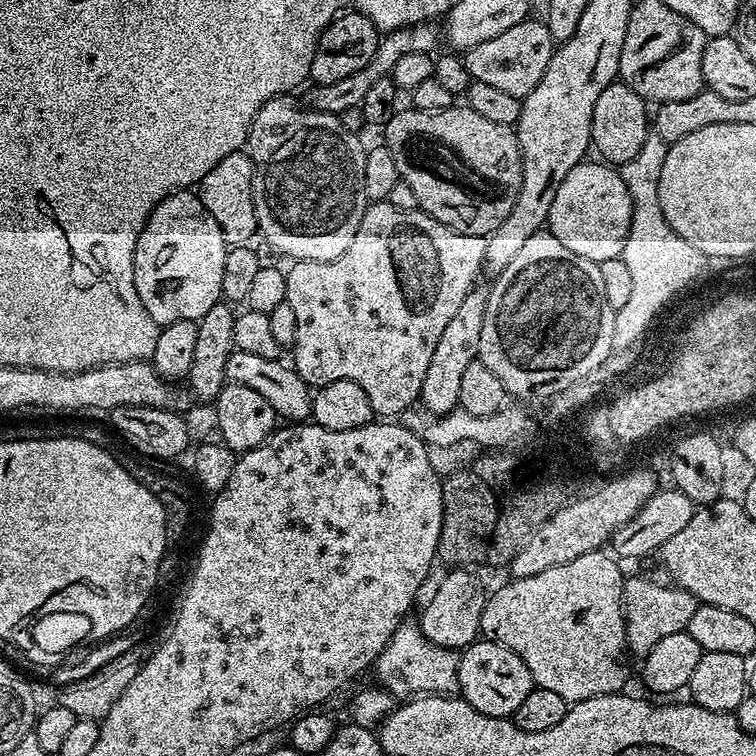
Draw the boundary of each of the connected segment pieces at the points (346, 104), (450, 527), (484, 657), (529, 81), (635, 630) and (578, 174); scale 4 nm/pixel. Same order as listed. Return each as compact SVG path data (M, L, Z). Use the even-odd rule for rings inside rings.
M435 23L412 24L409 28L399 28L393 32L386 32L381 35L380 46L376 49L374 58L362 70L354 70L350 78L341 78L339 82L326 82L325 84L312 84L305 87L303 107L309 108L312 112L321 112L331 116L340 116L342 110L354 110L359 108L362 98L366 98L366 93L378 78L389 75L394 70L394 62L402 58L402 54L418 54L427 52L429 54L437 51L436 43L441 43L442 36Z
M471 470L465 471L465 473L452 472L449 474L449 476L445 475L443 477L442 483L444 485L444 489L442 490L442 498L444 499L444 513L442 514L442 534L438 538L438 546L436 547L436 560L439 561L439 563L442 562L444 564L448 564L444 566L451 566L456 570L464 570L469 566L476 566L472 564L483 565L487 558L488 543L491 542L491 536L494 534L495 523L498 522L500 505L498 503L498 495L496 496L496 494L498 494L497 489L487 485L486 482L484 482L481 478L476 477Z
M477 638L459 653L458 666L459 695L474 710L487 716L510 718L522 706L526 694L533 690L532 675L526 670L526 662L506 646L493 640Z
M529 18L518 26L510 26L510 30L498 34L498 38L490 38L490 42L482 42L482 46L469 48L462 59L472 80L487 82L505 94L523 98L542 82L542 74L546 74L553 51L554 41L547 23L539 24L535 18Z
M629 575L624 582L624 629L626 630L626 648L637 658L647 656L648 651L662 638L669 634L678 634L687 629L690 618L698 606L686 590L677 588L671 583L659 584L656 580L647 580L644 576Z
M581 162L562 178L558 186L558 194L554 194L554 206L550 206L547 227L573 254L579 254L581 258L590 258L595 264L606 262L606 258L621 258L626 246L626 234L630 234L630 222L632 221L632 203L630 202L630 190L626 190L626 182L620 177L619 171L607 162L595 162L588 164Z

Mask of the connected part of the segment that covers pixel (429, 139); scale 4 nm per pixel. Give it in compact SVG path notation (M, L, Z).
M411 106L405 108L405 112L396 110L389 116L382 128L382 140L388 145L390 154L394 154L394 166L398 166L398 174L406 186L414 190L420 208L455 232L485 238L491 236L498 226L502 226L506 214L514 210L522 186L522 158L515 131L498 126L498 122L489 122L467 106L453 106L441 112L420 112Z

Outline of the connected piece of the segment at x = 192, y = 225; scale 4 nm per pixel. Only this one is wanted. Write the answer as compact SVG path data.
M185 190L167 196L150 215L140 232L140 241L134 246L134 286L142 306L159 325L173 324L179 320L199 321L210 310L210 306L221 303L222 266L226 262L228 248L218 230L218 222L210 218L210 210L202 206L195 191Z

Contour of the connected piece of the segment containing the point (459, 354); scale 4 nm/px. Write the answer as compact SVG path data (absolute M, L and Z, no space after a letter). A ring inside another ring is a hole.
M477 286L466 298L462 298L462 306L450 318L442 338L438 338L438 347L430 357L430 366L426 369L426 378L422 378L422 390L419 403L423 411L429 414L443 414L451 412L460 403L458 398L462 386L462 377L470 366L479 357L478 342L482 342L482 318L486 314L488 305L488 288Z

